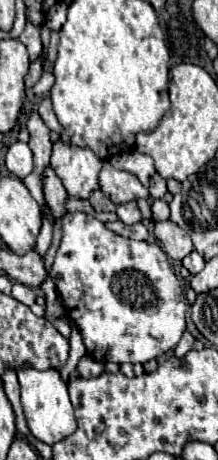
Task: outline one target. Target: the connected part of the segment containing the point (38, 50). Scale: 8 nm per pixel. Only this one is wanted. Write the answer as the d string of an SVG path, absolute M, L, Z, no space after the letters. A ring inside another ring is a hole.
M32 22L26 24L24 32L18 36L20 42L26 46L28 50L28 56L30 56L30 62L38 60L42 56L42 40L40 40L40 28Z

